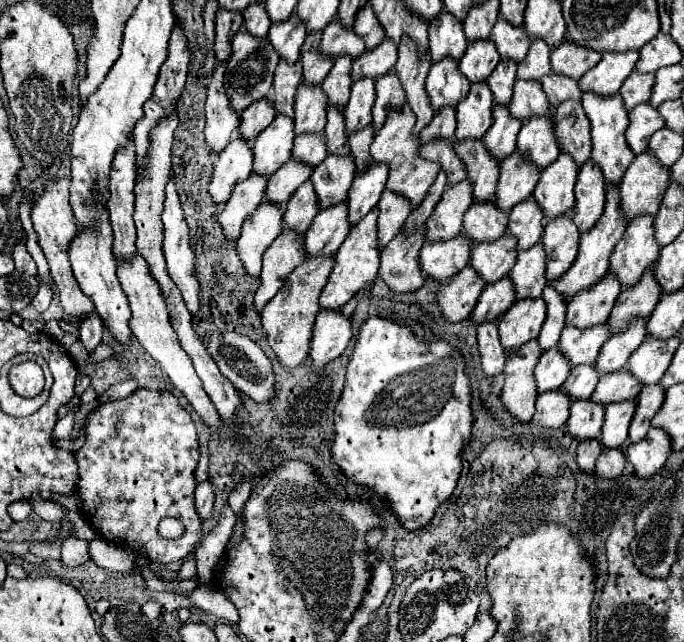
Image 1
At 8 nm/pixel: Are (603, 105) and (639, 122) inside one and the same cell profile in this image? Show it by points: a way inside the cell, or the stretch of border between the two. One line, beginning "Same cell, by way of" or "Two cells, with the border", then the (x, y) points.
Two cells, with the border (629, 111), (630, 123), (625, 137), (635, 155)

